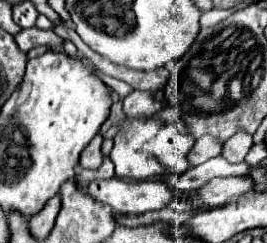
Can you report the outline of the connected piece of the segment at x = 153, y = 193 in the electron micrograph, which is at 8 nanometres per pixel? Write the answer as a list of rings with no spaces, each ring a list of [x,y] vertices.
[[[123,179],[91,181],[87,185],[89,197],[109,205],[121,215],[141,215],[147,211],[161,209],[175,197],[175,189],[169,189],[163,181],[137,181],[127,183]]]

